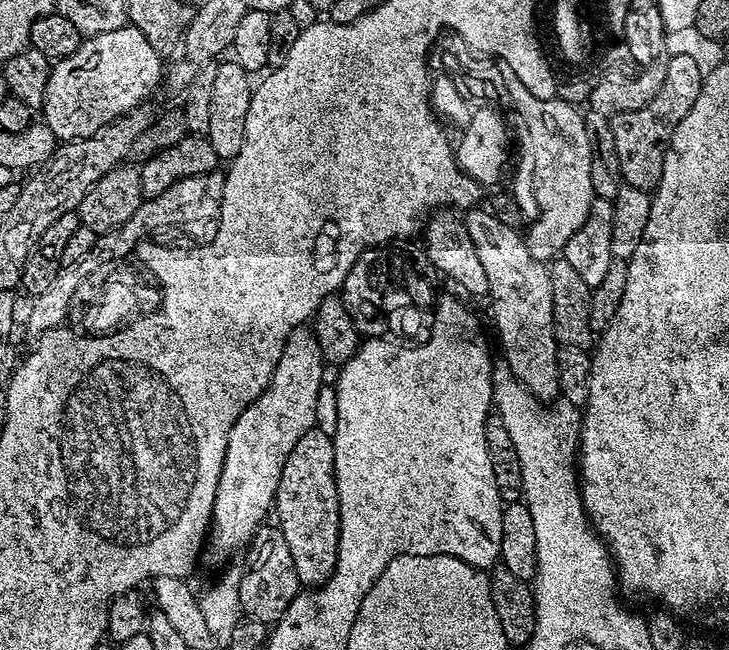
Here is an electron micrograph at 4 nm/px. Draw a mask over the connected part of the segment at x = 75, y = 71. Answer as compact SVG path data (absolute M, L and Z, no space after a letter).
M125 26L103 32L81 39L72 54L51 65L42 120L50 126L57 141L81 140L141 107L147 101L144 99L161 84L162 58L146 42L142 30Z

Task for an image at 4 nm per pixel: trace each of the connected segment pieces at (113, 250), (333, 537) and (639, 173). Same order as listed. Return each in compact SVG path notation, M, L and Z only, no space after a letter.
M217 170L198 174L194 178L182 178L170 186L170 190L162 190L162 194L149 196L134 210L134 218L122 222L109 232L99 233L96 237L96 245L90 254L82 262L78 262L72 268L61 267L60 272L50 282L50 287L42 294L31 297L29 306L29 318L26 325L27 331L33 332L33 337L39 338L45 332L51 332L54 328L59 328L68 319L68 312L74 307L72 295L85 287L85 280L92 269L100 263L110 262L111 260L123 261L123 256L131 257L134 249L141 240L151 237L152 232L159 228L176 228L179 224L196 224L199 220L215 221L220 214L220 203L224 193L225 173Z
M312 436L312 440L304 440L304 444L294 446L282 466L274 520L290 545L290 558L294 558L294 570L300 585L310 589L326 583L336 565L340 537L340 503L331 436L326 440L316 440L316 436Z
M680 51L677 56L668 56L665 81L662 82L658 94L654 94L654 98L646 102L646 106L629 112L611 113L614 150L618 150L618 166L623 183L638 186L638 190L646 193L651 193L658 186L670 138L678 122L682 122L682 118L690 114L690 106L698 102L704 77L690 54Z

